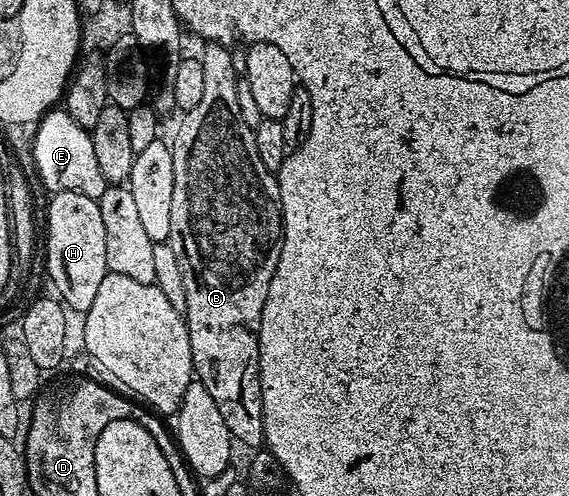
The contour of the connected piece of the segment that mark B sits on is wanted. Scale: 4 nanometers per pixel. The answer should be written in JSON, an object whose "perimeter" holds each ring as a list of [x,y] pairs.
{"perimeter":[[[208,44],[204,52],[199,53],[202,62],[204,85],[206,90],[199,100],[198,106],[187,109],[176,128],[176,137],[171,137],[170,147],[174,158],[174,203],[170,205],[170,234],[167,243],[171,244],[174,254],[178,258],[178,266],[182,266],[182,286],[186,286],[186,310],[182,313],[184,324],[190,334],[190,354],[192,355],[192,371],[210,390],[210,398],[218,402],[222,408],[222,418],[230,430],[233,441],[237,445],[245,444],[249,450],[256,450],[264,444],[264,412],[259,406],[252,408],[232,408],[235,404],[248,404],[260,399],[260,323],[262,322],[262,306],[266,306],[266,293],[270,291],[270,278],[274,278],[274,270],[278,266],[278,258],[284,241],[284,219],[280,213],[280,187],[274,172],[267,169],[258,158],[253,128],[242,122],[241,111],[238,106],[238,77],[233,69],[233,59],[227,47],[220,44]]]}

